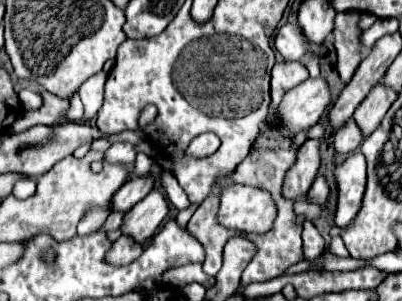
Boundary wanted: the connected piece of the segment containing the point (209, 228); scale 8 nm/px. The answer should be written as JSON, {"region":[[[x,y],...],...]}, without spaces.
{"region":[[[220,192],[210,195],[192,215],[188,223],[188,231],[194,239],[198,239],[206,251],[206,261],[204,261],[204,273],[214,277],[220,267],[222,267],[222,251],[224,245],[230,237],[238,235],[232,229],[220,227],[217,221]]]}

